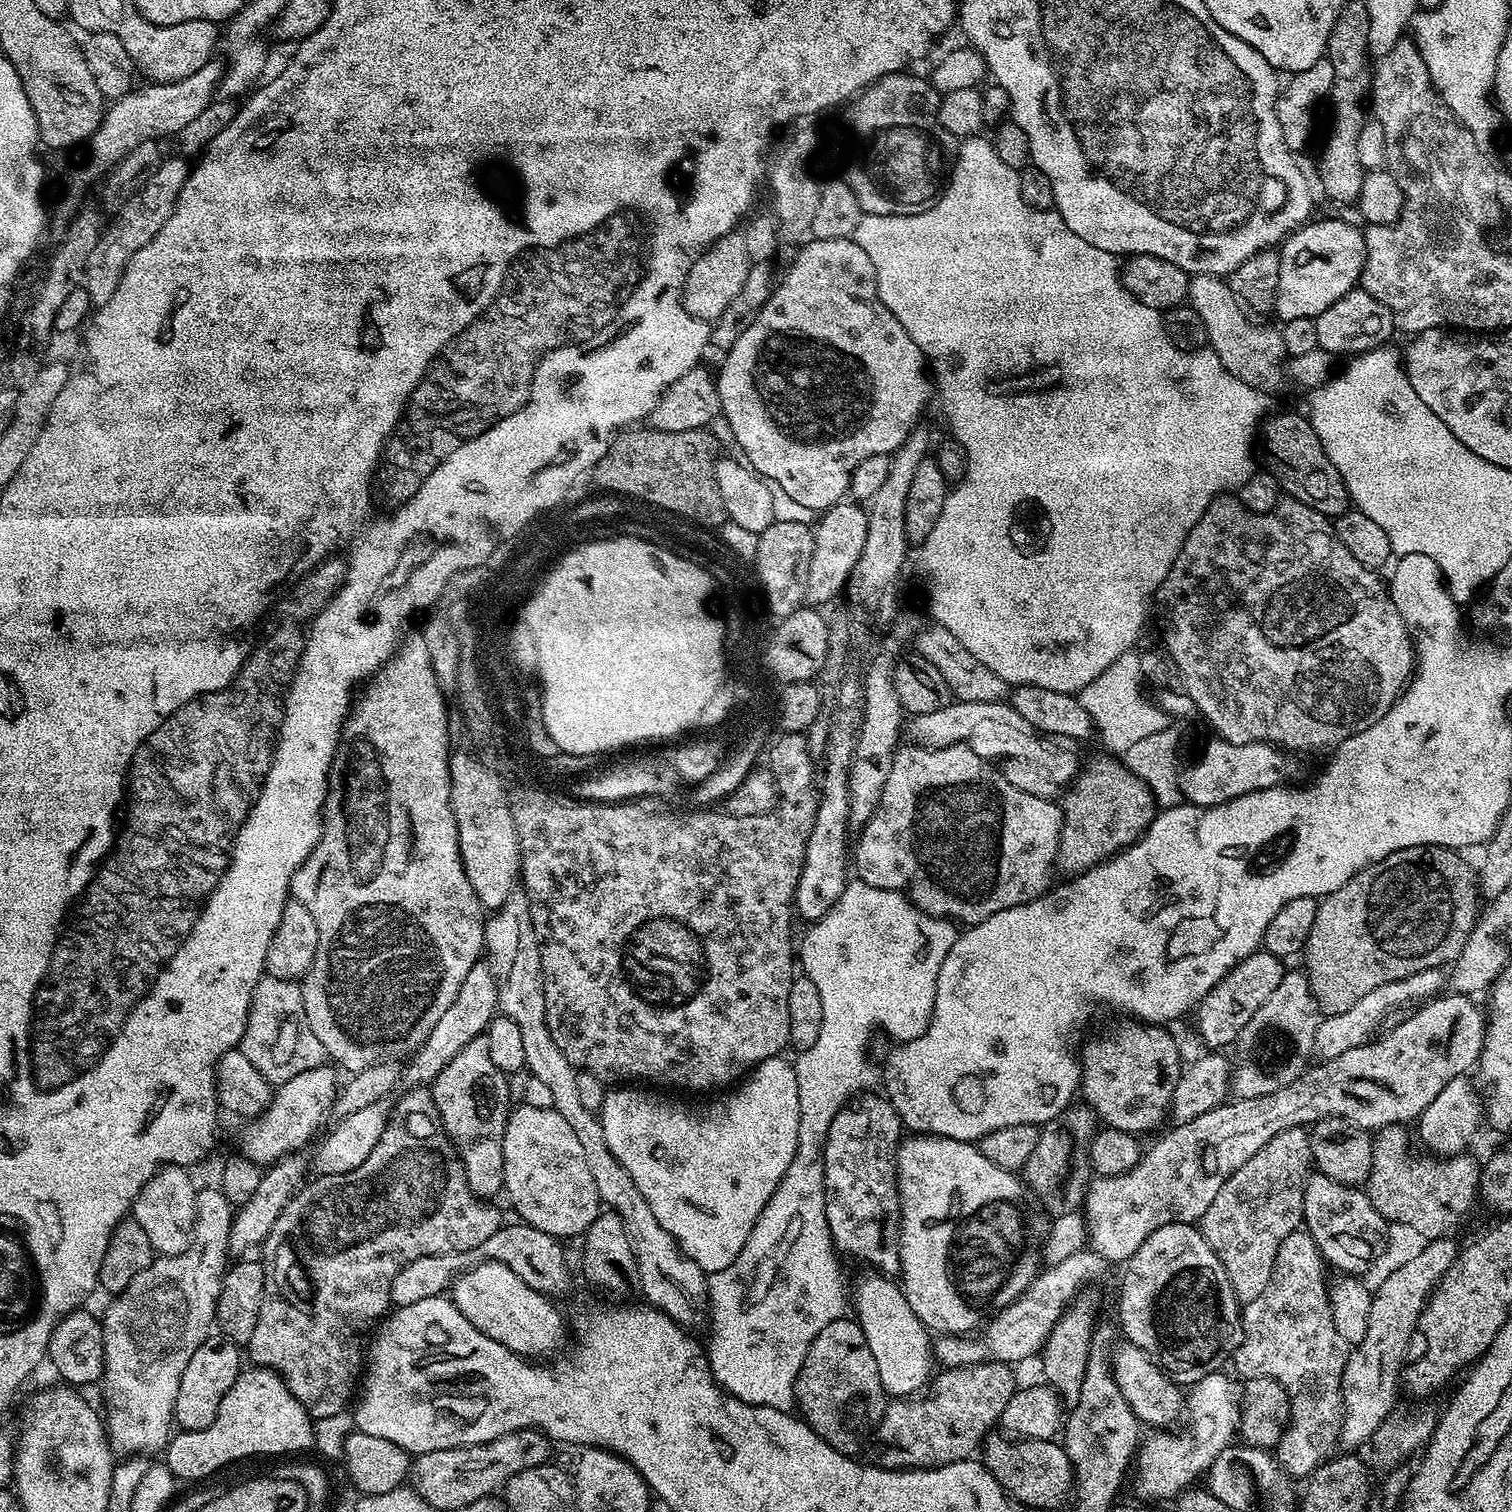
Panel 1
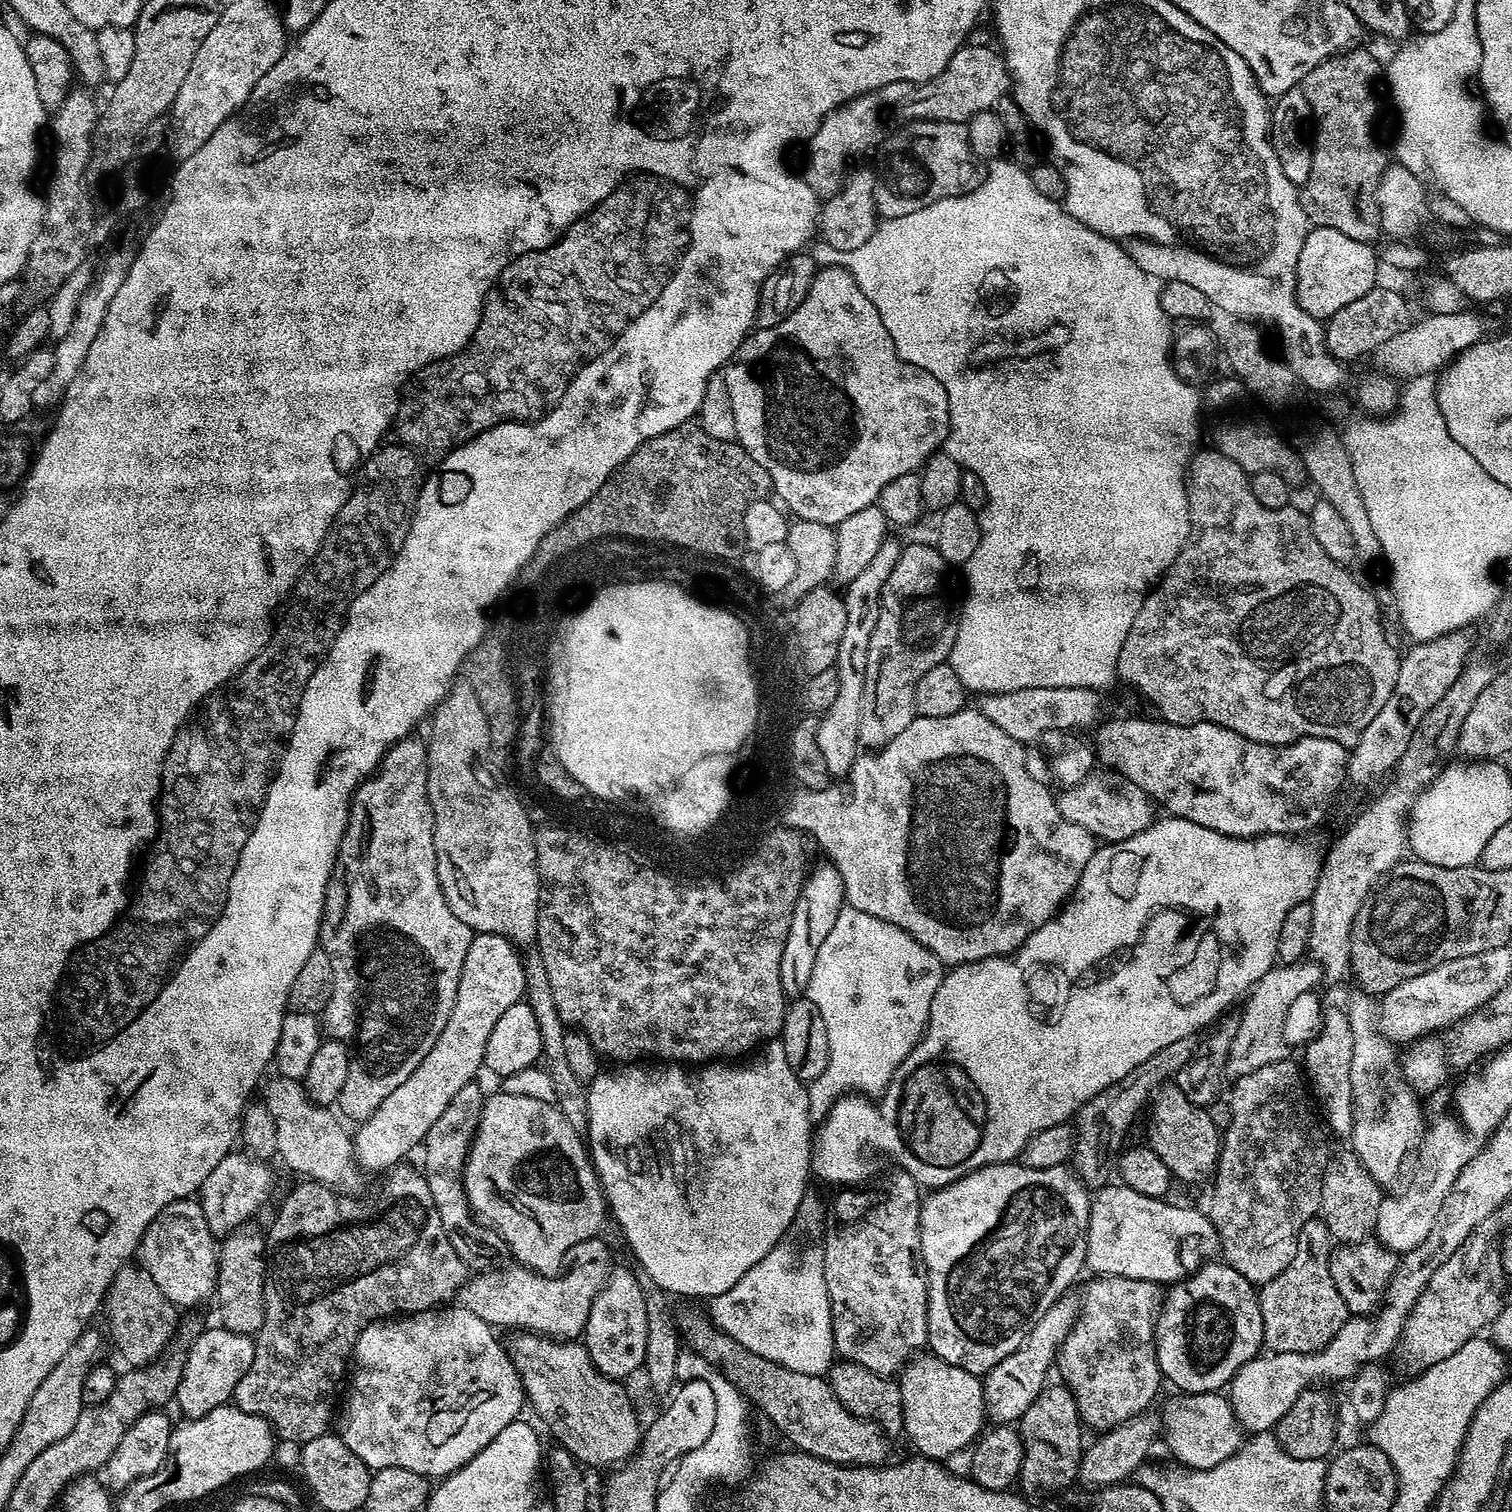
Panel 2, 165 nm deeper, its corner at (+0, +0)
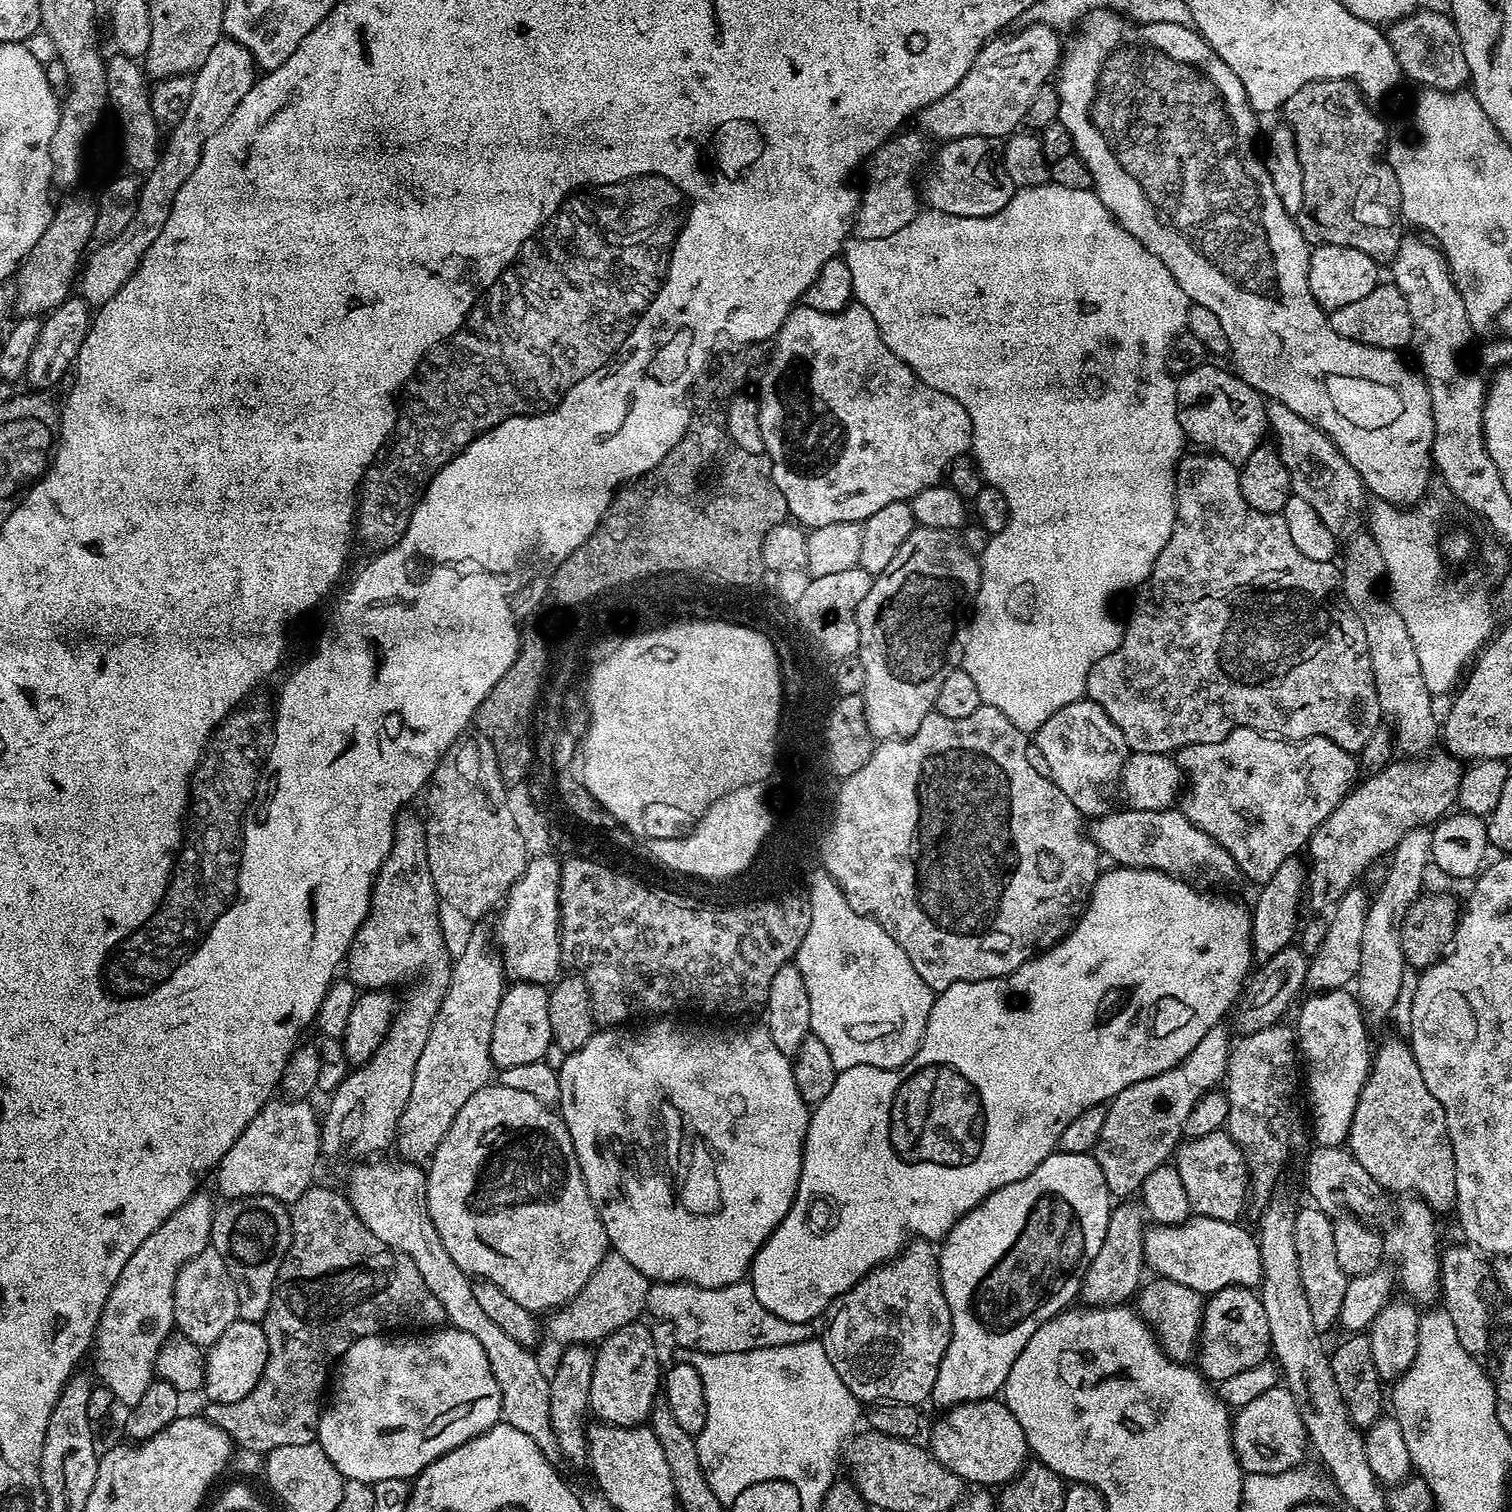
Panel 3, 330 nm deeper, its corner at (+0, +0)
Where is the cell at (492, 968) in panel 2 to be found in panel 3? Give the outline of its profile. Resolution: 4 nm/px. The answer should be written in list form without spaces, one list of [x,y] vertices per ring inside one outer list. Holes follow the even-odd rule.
[[[533,855],[525,866],[525,872],[514,882],[503,901],[504,914],[494,931],[500,961],[504,963],[507,979],[512,982],[525,980],[531,984],[551,985],[561,975],[560,955],[560,866],[561,861],[552,856]]]

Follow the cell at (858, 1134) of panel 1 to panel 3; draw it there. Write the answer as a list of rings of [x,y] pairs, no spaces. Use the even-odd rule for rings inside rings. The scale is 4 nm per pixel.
[[[923,1238],[905,1244],[904,1251],[896,1259],[872,1269],[853,1288],[834,1298],[822,1317],[823,1324],[826,1358],[830,1358],[834,1370],[838,1370],[838,1378],[846,1382],[857,1400],[923,1405],[923,1400],[927,1401],[932,1395],[938,1366],[952,1337],[950,1306],[942,1290],[937,1249]]]

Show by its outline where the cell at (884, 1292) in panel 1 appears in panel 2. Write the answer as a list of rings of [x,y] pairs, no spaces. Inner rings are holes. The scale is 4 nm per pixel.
[[[920,1354],[908,1361],[904,1371],[899,1373],[898,1383],[902,1394],[903,1435],[913,1444],[919,1455],[929,1460],[947,1461],[947,1456],[955,1452],[971,1449],[980,1439],[986,1428],[986,1409],[984,1406],[984,1386],[981,1377],[970,1374],[958,1366],[950,1366],[942,1358],[931,1354]]]

